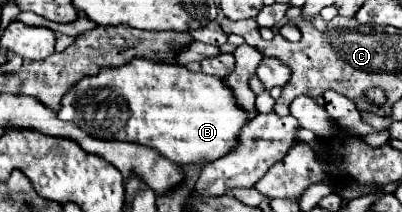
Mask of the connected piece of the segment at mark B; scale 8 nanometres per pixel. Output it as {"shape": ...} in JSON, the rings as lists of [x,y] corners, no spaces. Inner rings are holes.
{"shape":[[[135,59],[127,67],[81,79],[65,95],[57,115],[77,123],[97,139],[153,147],[177,165],[213,163],[225,157],[239,147],[241,129],[249,121],[223,79],[187,71],[183,65],[163,67],[163,63],[147,63],[147,59]]]}

